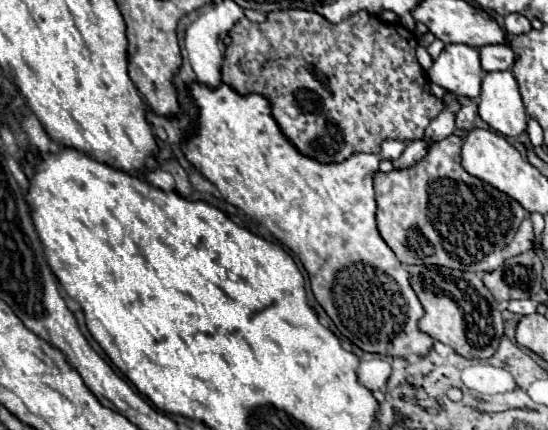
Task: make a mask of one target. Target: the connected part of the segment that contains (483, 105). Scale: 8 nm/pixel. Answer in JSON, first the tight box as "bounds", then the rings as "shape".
{"bounds":[478,70,528,136],"shape":[[[510,70],[488,72],[482,80],[478,102],[480,118],[504,136],[520,136],[526,132],[528,114],[524,110],[516,78]]]}

